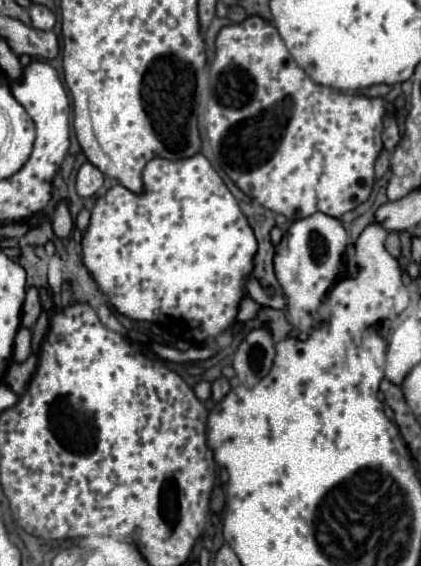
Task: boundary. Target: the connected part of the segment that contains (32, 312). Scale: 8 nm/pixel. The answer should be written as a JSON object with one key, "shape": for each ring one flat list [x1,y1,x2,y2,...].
{"shape":[[29,288,27,296,25,296,25,304,23,304,23,314,21,314,21,324,25,328,31,328,35,324,35,320,39,318,41,312,41,304,39,304,39,294,37,288]]}

